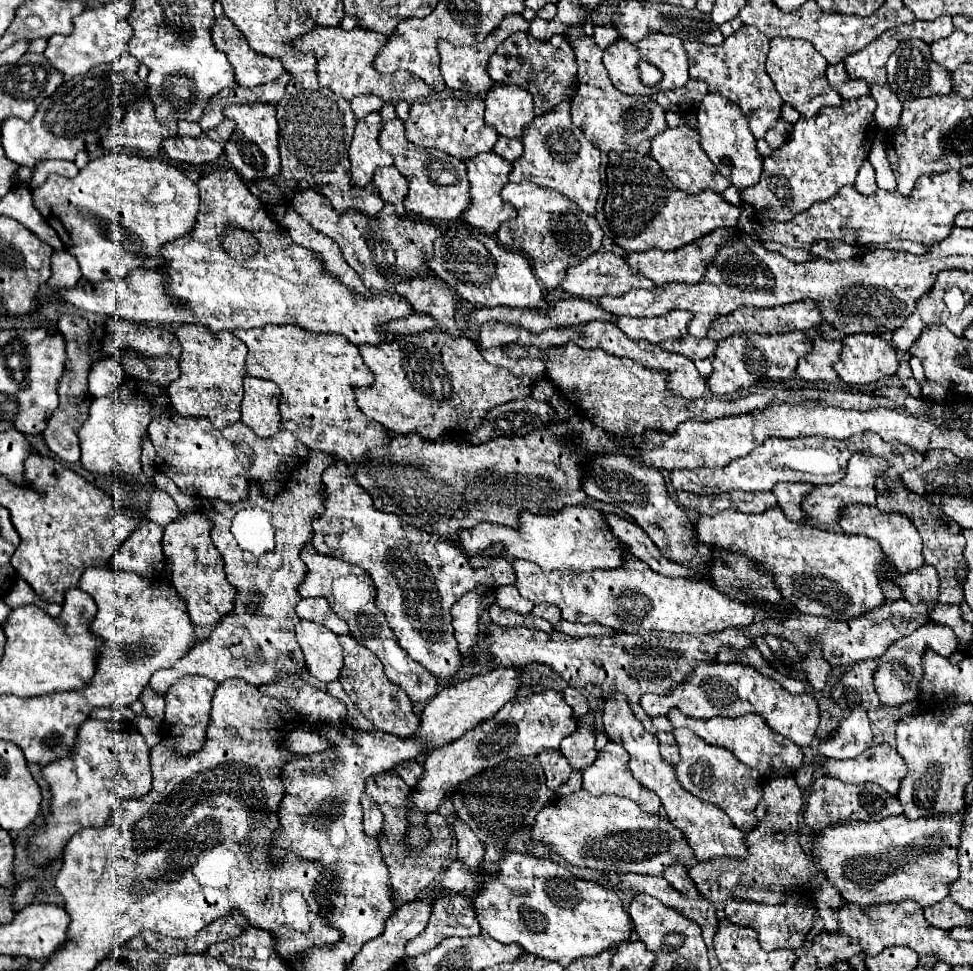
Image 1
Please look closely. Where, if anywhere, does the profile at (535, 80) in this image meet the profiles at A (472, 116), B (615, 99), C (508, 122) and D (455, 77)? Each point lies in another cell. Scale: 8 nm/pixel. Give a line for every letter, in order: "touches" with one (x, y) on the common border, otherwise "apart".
A: apart
B: touches (576, 64)
C: touches (522, 88)
D: touches (496, 49)

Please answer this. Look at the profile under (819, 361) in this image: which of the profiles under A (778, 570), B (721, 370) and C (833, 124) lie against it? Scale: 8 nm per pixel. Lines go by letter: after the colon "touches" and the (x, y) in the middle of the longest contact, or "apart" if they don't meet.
A: apart
B: touches (803, 356)
C: apart

